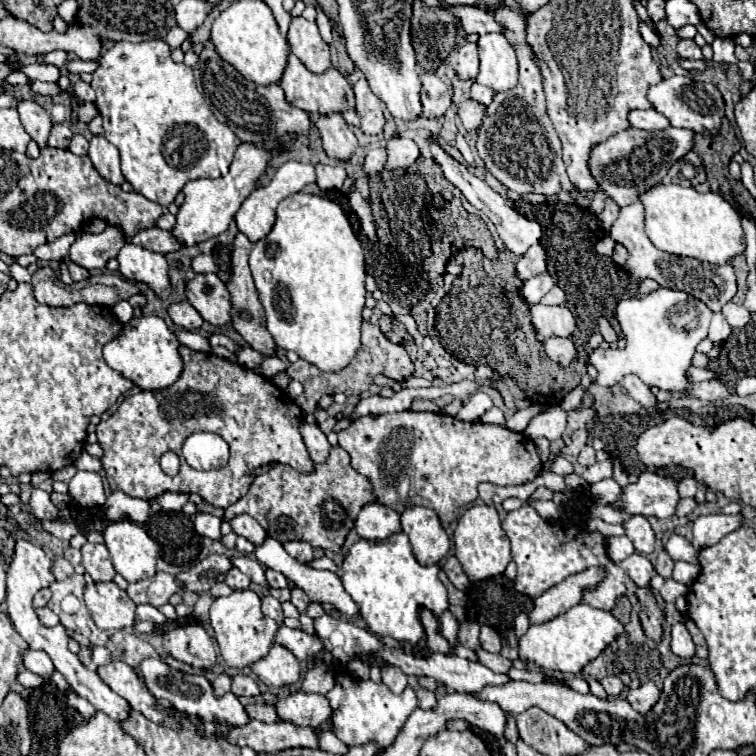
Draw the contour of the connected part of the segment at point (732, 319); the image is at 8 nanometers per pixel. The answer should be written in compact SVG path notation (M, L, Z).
M726 302L722 308L722 314L732 328L744 328L752 320L750 312L744 306L738 306L734 302Z

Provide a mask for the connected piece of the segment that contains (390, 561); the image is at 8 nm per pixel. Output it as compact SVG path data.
M404 532L386 540L370 542L358 540L342 564L342 584L350 598L358 604L360 616L368 630L376 636L390 636L398 642L416 646L418 656L428 656L426 646L420 644L424 628L420 622L420 608L428 608L436 618L448 610L446 588L438 578L438 566L422 566L412 554L410 540Z

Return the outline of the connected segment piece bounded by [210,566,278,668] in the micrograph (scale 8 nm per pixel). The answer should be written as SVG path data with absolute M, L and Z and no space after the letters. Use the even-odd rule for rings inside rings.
M232 566L228 570L224 582L236 592L232 592L230 596L224 596L224 598L216 598L212 602L210 624L214 628L214 638L220 646L220 654L224 658L224 662L234 668L244 668L268 654L268 648L272 646L278 624L272 618L262 614L260 596L252 590L246 590L250 586L250 578L246 574L242 574L236 566Z

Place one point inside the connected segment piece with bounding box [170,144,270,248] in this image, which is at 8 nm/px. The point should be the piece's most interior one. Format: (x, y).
(209, 205)

